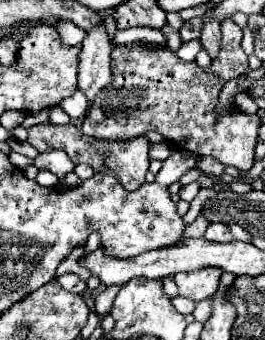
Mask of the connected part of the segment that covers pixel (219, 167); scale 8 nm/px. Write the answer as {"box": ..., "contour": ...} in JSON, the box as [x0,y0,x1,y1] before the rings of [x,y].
{"box":[195,156,225,174],"contour":[[[201,156],[201,158],[197,160],[195,168],[199,168],[199,170],[205,172],[205,174],[223,174],[225,164],[221,164],[221,162],[215,160],[215,158],[205,158],[205,156]]]}

